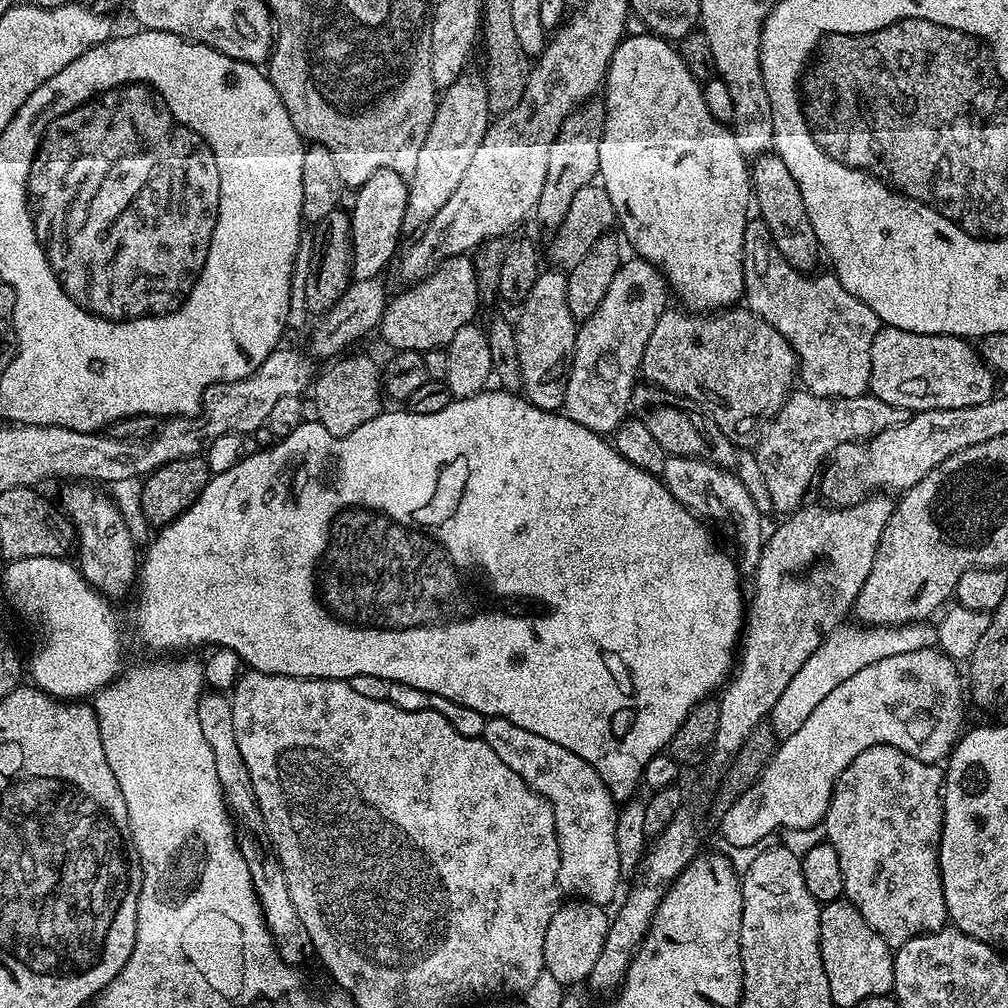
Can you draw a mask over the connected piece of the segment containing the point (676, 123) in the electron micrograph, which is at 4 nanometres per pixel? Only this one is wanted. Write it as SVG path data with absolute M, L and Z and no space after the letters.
M651 34L642 36L625 35L614 50L612 60L608 63L606 77L606 115L604 117L604 133L600 139L598 158L600 159L599 179L606 194L610 194L610 202L614 202L618 228L624 231L623 239L632 243L632 248L641 260L648 260L653 267L663 273L671 295L677 296L679 303L689 312L707 313L709 310L727 310L741 303L744 294L744 231L750 219L748 204L753 203L754 193L750 179L750 164L738 150L738 142L734 142L731 127L721 124L710 114L704 101L704 90L701 81L696 80L686 70L679 51L669 41Z

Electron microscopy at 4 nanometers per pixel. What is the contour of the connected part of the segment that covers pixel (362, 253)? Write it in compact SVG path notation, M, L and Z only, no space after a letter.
M378 170L361 188L355 189L356 201L350 207L352 217L352 276L357 280L375 280L388 263L395 261L404 232L409 181L394 170Z

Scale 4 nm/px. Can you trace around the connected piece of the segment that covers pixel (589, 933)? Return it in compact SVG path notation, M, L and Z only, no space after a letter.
M581 900L567 902L557 907L543 940L545 971L552 974L563 986L583 983L587 979L605 944L610 923L609 915L605 914L607 911L599 904Z

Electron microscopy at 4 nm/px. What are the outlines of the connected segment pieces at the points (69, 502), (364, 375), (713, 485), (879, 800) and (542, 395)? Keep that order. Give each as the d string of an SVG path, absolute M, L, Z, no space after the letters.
M91 483L72 484L60 496L59 507L63 514L68 517L75 529L75 539L78 541L78 550L80 546L80 560L78 567L80 573L84 575L85 580L105 598L120 596L127 590L128 584L135 585L138 580L138 545L132 540L131 531L127 528L127 522L124 520L120 508L111 495L103 496L99 492L99 487Z
M350 356L346 360L337 359L324 373L317 375L314 380L316 388L315 419L332 436L345 436L358 426L370 422L382 411L382 368L368 356Z
M668 456L664 462L662 479L664 487L670 490L675 500L682 502L684 508L689 508L694 515L705 521L717 520L718 523L725 524L729 534L736 536L736 544L740 547L739 563L743 567L745 564L748 570L755 569L765 541L762 532L760 536L762 513L735 471L717 468L715 464L710 464L707 460L696 460L693 456Z
M885 744L874 746L870 750L862 750L846 770L838 778L838 782L832 791L830 806L823 818L824 834L827 843L838 850L838 863L842 865L842 882L844 883L844 896L866 918L868 925L887 942L888 947L895 950L900 948L907 940L915 936L923 936L925 932L936 932L939 928L949 923L948 907L944 897L944 887L940 877L940 835L944 829L944 798L942 789L944 786L944 772L939 763L927 764L910 754L906 754L897 748L891 748Z
M541 271L529 296L519 309L520 322L515 325L518 361L521 366L523 391L534 406L554 412L564 407L566 369L576 348L578 322L566 306L568 277L563 271Z

